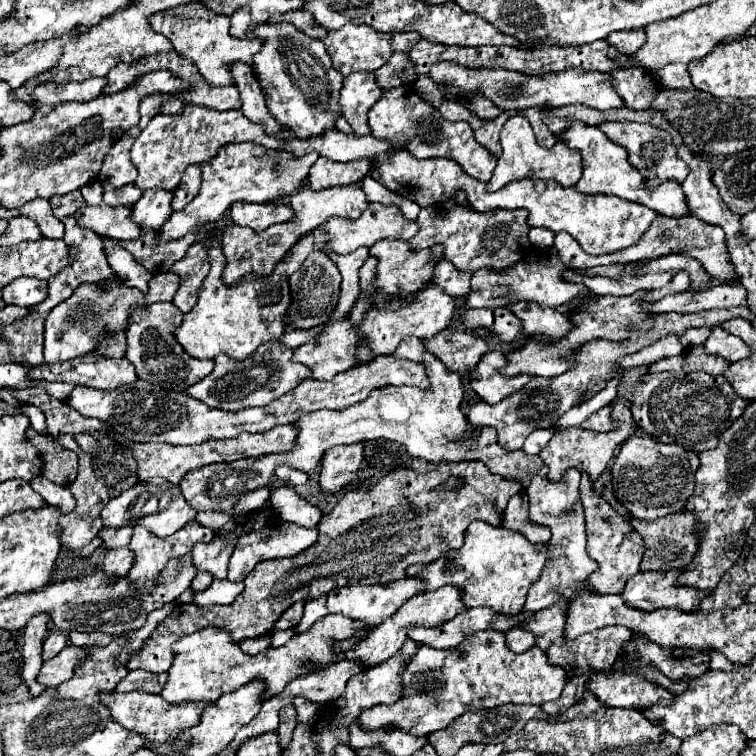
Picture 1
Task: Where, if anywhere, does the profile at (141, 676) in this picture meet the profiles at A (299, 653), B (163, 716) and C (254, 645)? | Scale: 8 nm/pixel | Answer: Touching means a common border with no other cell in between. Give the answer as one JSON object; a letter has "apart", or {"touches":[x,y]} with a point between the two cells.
{"A":{"touches":[164,684]},"B":{"touches":[138,690]},"C":"apart"}

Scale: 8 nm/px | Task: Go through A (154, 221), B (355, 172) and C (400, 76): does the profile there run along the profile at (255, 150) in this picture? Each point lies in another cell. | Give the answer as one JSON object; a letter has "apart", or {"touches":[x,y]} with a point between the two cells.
{"A":{"touches":[166,220]},"B":{"touches":[311,167]},"C":"apart"}

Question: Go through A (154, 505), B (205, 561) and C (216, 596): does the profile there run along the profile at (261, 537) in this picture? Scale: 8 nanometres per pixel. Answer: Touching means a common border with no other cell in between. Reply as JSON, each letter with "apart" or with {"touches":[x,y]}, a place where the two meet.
{"A":"apart","B":{"touches":[230,557]},"C":{"touches":[234,581]}}

